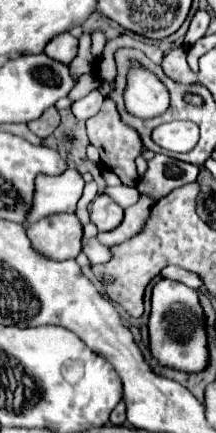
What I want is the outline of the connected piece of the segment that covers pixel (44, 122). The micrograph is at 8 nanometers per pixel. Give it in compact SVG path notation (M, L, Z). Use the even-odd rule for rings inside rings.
M51 107L49 111L43 113L43 117L31 121L31 123L29 123L29 129L31 129L37 137L43 137L43 139L45 139L45 137L49 137L49 135L57 129L57 125L59 125L59 113L57 113L55 107Z

